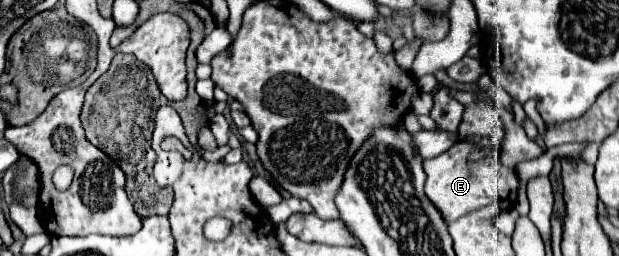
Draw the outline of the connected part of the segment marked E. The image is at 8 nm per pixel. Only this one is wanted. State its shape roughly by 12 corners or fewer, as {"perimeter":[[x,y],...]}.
{"perimeter":[[457,142],[423,160],[425,194],[447,222],[517,200],[519,178],[499,158],[469,164]]}

